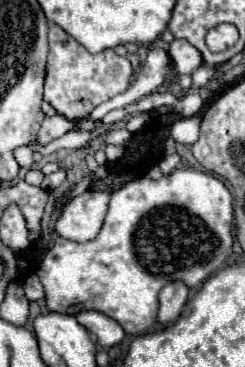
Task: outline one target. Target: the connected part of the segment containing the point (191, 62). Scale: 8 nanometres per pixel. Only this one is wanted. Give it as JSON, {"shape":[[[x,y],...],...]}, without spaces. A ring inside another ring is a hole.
{"shape":[[[174,39],[170,43],[168,55],[172,59],[172,67],[176,69],[176,73],[192,75],[202,65],[202,55],[184,39]]]}

